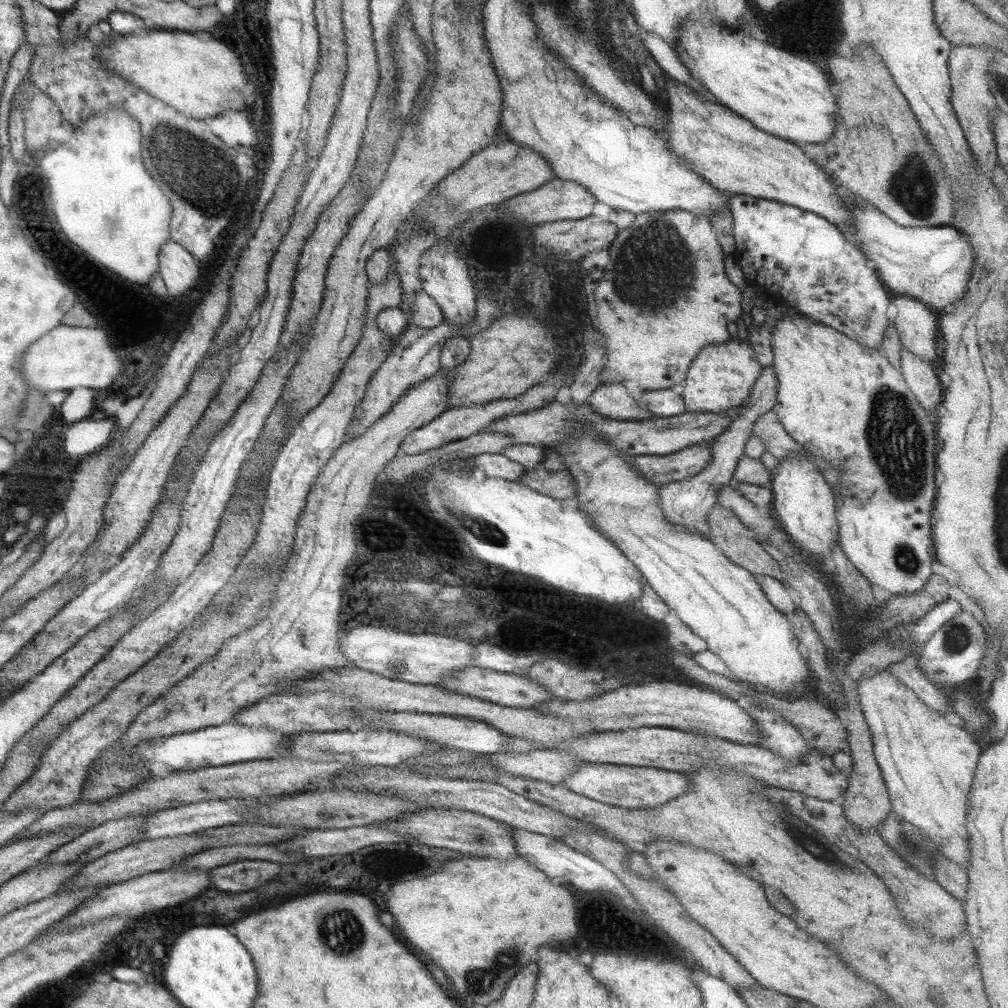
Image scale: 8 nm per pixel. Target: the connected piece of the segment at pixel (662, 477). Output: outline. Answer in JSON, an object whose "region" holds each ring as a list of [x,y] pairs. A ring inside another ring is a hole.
{"region":[[[709,442],[690,445],[675,453],[662,455],[638,455],[627,457],[641,475],[654,481],[659,487],[669,482],[681,481],[704,470],[712,460]]]}

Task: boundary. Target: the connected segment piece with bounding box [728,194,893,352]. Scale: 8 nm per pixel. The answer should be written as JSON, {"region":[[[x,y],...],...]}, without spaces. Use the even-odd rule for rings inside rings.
{"region":[[[746,194],[728,196],[734,218],[735,257],[745,278],[768,293],[778,294],[794,310],[824,323],[863,344],[864,348],[880,352],[885,330],[892,326],[892,292],[868,267],[868,257],[852,243],[842,228],[815,213],[804,211],[777,200]]]}

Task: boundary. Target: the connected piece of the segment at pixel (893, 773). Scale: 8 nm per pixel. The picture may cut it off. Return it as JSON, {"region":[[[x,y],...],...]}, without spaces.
{"region":[[[889,668],[857,681],[855,691],[858,692],[860,708],[869,724],[873,753],[888,789],[893,810],[924,831],[940,854],[966,868],[970,858],[969,834],[965,825],[968,794],[984,744],[966,729],[950,725],[944,715],[922,703],[911,688],[889,672]]]}

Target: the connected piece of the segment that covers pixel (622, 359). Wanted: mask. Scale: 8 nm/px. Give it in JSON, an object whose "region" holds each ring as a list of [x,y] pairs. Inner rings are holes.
{"region":[[[672,210],[668,212],[654,212],[652,214],[636,215],[636,220],[632,226],[617,234],[618,238],[612,241],[610,249],[610,262],[603,268],[605,276],[598,280],[595,290],[595,303],[597,306],[596,318],[592,319],[594,326],[605,336],[603,342],[606,350],[606,364],[602,369],[600,378],[602,383],[614,383],[614,378],[618,382],[623,380],[634,380],[642,390],[668,389],[670,386],[682,382],[687,377],[688,369],[692,361],[706,347],[707,344],[725,343],[731,339],[730,332],[726,325],[730,321],[740,321],[742,312],[742,290],[739,286],[732,284],[725,275],[723,258],[725,257],[722,247],[716,239],[712,230],[709,218],[696,216],[692,212],[684,210]]]}

